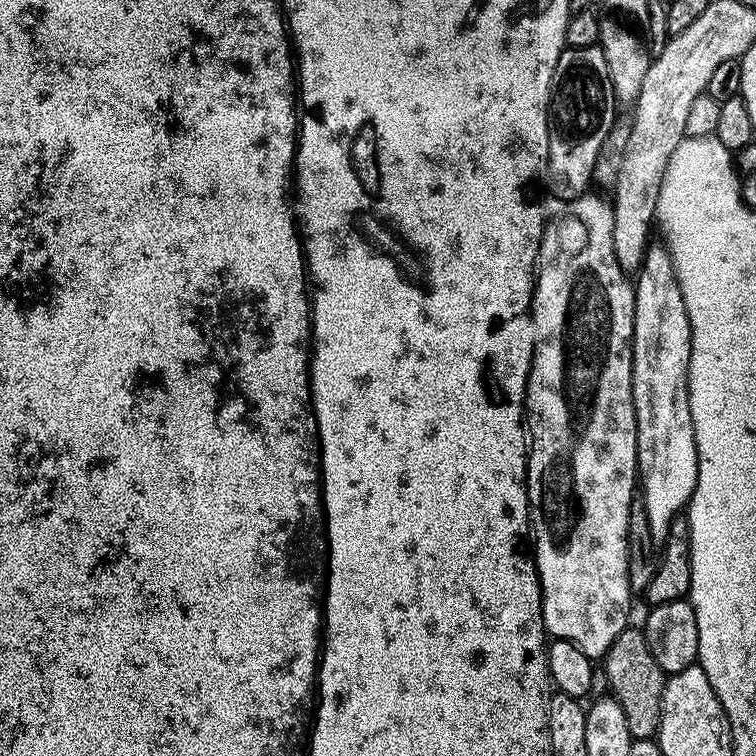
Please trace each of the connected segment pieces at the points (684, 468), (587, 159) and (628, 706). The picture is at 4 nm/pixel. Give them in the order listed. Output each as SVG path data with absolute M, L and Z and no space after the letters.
M656 242L649 247L640 265L638 275L634 280L636 290L636 305L634 306L634 334L632 335L632 397L634 398L634 414L636 415L636 470L638 473L638 496L646 506L646 519L650 522L652 541L657 546L663 545L670 522L687 509L694 494L694 486L698 482L698 450L694 442L694 422L690 414L690 394L688 393L688 375L690 374L690 350L692 349L692 335L690 334L690 318L686 314L686 302L682 298L680 278L672 265L672 253L663 243Z
M582 46L581 48L565 47L558 58L558 66L552 79L552 95L548 101L548 171L550 188L561 196L561 201L577 200L593 187L592 175L598 154L602 150L602 142L610 134L618 119L616 95L610 86L610 70L606 70L604 51L598 46Z
M629 626L614 638L610 650L602 658L604 676L608 679L610 694L622 706L622 714L626 716L626 726L630 726L633 740L651 740L660 730L660 707L662 706L662 690L666 679L665 672L654 662L654 654L650 654L650 646L646 646L646 638L639 627Z

